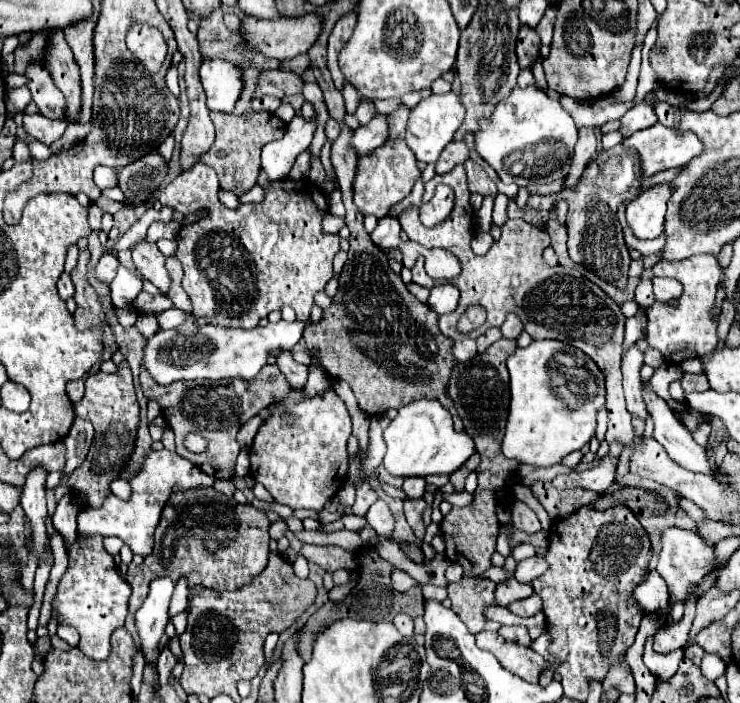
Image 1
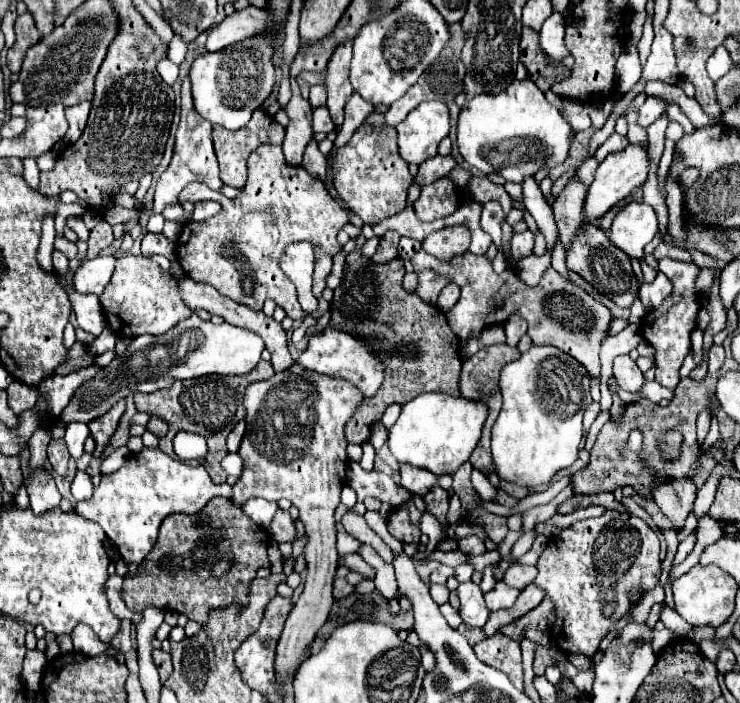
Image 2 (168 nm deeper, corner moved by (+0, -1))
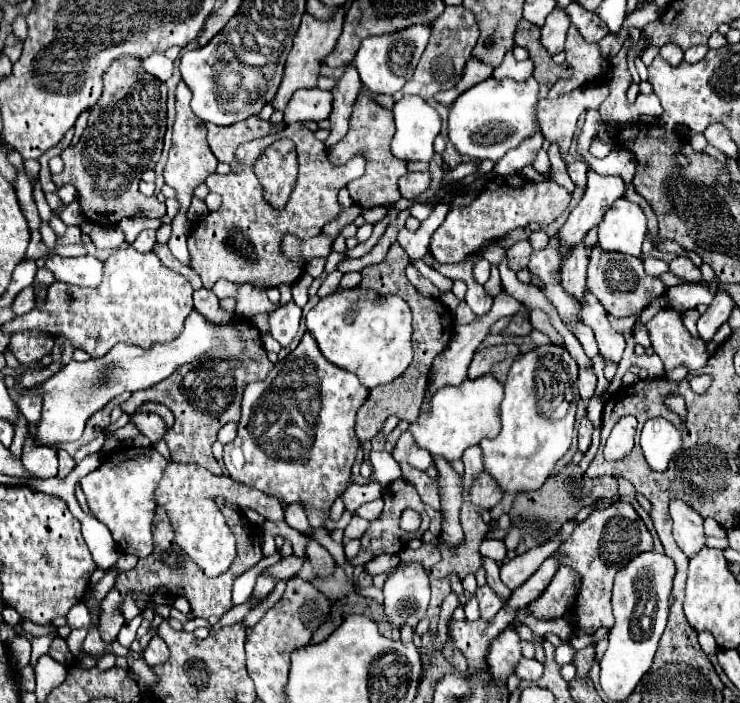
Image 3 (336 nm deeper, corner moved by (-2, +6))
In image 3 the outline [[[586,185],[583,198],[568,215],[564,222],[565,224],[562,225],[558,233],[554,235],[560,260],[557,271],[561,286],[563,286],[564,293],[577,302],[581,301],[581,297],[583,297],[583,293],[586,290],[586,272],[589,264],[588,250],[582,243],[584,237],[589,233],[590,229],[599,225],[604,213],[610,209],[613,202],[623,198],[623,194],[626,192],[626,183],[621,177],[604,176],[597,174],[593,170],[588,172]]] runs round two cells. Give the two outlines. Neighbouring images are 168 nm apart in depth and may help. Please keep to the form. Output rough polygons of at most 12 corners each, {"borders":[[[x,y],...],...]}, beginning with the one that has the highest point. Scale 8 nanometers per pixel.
{"borders":[[[588,172],[579,204],[554,235],[558,274],[567,255],[623,198],[621,177]],[[583,243],[563,262],[564,293],[581,301],[585,293],[588,250]]]}

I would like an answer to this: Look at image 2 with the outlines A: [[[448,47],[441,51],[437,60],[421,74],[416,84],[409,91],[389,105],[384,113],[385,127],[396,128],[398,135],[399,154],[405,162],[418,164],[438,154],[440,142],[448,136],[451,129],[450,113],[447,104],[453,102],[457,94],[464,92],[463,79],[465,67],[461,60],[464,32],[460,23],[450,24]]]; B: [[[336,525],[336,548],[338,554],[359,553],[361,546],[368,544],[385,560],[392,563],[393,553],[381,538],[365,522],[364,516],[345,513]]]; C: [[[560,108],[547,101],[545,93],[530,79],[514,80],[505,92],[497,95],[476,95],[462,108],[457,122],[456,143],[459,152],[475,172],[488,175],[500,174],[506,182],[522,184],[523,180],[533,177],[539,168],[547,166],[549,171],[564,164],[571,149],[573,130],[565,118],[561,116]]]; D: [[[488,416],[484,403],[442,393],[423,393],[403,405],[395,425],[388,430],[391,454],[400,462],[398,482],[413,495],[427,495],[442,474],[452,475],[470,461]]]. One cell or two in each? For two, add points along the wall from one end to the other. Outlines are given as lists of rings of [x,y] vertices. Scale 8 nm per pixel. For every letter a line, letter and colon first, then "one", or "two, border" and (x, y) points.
A: two, border (446, 104), (438, 99), (421, 101), (396, 127)
B: two, border (340, 522), (348, 533), (363, 544)
C: one
D: two, border (400, 464), (408, 463), (417, 468), (424, 468), (431, 471), (437, 477)

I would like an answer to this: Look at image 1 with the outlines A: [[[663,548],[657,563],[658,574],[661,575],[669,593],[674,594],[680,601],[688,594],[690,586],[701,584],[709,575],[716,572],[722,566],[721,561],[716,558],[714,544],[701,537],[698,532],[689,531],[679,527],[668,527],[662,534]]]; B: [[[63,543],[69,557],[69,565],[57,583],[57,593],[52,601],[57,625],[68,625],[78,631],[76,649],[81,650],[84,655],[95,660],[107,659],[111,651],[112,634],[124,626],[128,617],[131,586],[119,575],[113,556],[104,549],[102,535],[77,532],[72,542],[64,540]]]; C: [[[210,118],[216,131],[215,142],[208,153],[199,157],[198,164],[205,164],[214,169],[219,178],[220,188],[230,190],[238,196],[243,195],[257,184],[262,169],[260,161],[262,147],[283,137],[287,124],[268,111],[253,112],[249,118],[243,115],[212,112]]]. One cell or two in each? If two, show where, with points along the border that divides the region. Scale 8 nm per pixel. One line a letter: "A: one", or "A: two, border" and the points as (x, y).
A: one
B: one
C: one

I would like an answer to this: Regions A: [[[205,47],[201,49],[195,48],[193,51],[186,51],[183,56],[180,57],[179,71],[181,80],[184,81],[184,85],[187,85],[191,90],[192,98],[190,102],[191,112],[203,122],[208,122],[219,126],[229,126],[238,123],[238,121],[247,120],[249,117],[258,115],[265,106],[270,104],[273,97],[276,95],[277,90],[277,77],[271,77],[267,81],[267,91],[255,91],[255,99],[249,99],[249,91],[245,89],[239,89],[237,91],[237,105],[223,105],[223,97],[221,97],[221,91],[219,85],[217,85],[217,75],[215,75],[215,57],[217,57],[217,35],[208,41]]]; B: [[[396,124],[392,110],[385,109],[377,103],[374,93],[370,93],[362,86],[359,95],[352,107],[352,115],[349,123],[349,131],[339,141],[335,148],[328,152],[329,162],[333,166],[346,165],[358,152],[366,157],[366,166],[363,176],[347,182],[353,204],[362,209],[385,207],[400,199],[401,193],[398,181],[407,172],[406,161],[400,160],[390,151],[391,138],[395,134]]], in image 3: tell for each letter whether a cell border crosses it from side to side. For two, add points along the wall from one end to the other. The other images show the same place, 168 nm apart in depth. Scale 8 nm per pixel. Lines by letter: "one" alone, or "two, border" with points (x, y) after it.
A: one
B: one

